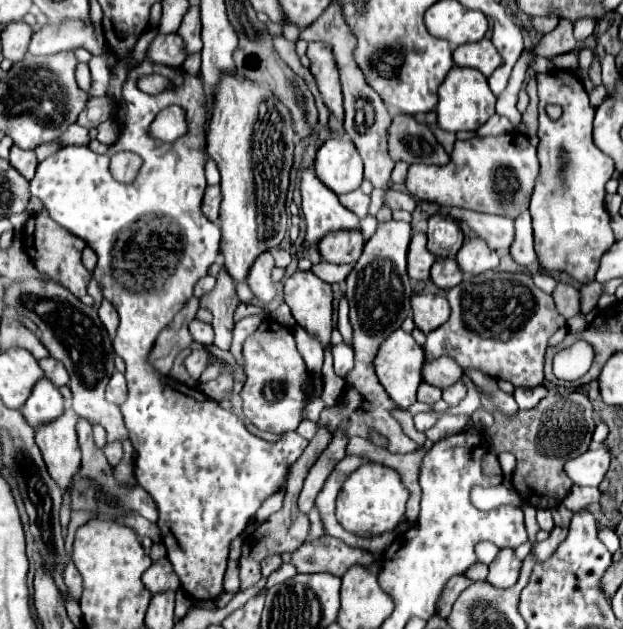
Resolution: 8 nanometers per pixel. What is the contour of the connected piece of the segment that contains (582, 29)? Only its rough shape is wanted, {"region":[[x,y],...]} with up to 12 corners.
{"region":[[583,18],[575,24],[575,40],[583,42],[593,34],[595,22]]}

